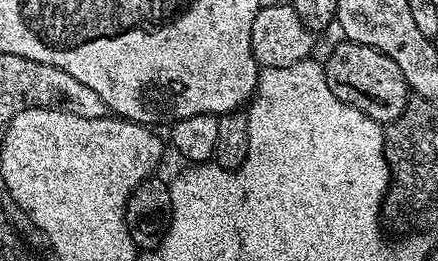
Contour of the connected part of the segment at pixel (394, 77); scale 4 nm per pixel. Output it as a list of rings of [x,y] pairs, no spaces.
[[[345,40],[339,41],[339,43],[339,46],[332,47],[330,55],[324,58],[326,83],[328,88],[332,88],[332,96],[336,96],[344,104],[364,112],[372,120],[377,120],[379,117],[387,118],[388,121],[394,119],[394,114],[404,108],[412,97],[410,85],[404,80],[404,72],[400,72],[399,66],[396,65],[396,60],[384,56],[384,52],[380,52],[368,44],[356,44]]]

